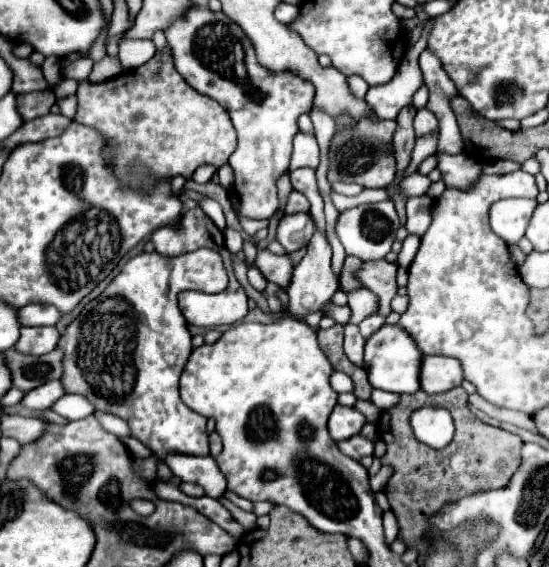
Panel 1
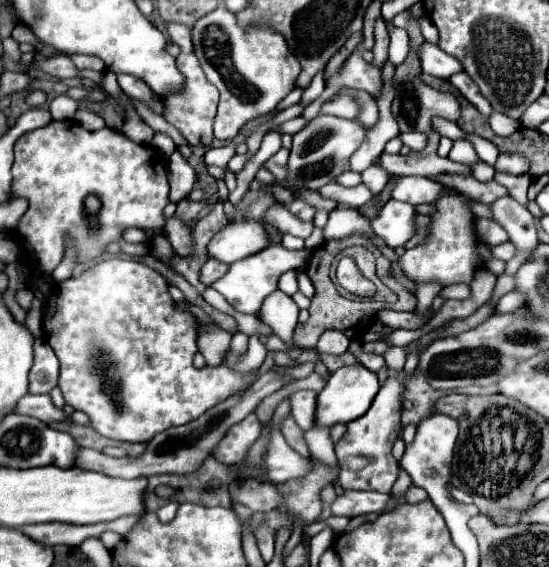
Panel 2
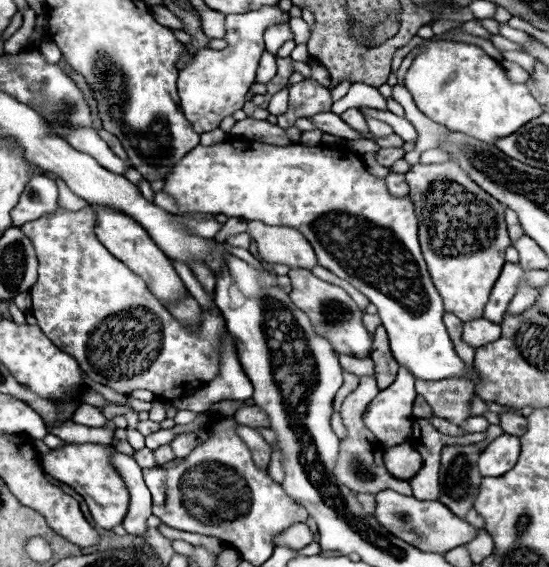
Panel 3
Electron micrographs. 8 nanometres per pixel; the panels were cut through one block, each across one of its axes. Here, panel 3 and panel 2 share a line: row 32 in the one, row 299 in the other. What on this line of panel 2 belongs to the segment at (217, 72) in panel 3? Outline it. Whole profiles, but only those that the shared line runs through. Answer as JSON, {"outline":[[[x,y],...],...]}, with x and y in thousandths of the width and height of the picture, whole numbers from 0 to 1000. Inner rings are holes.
{"outline":[[[510,430],[488,434],[481,444],[470,444],[466,451],[444,455],[437,462],[426,462],[415,476],[415,483],[393,497],[393,511],[415,529],[415,536],[441,550],[441,554],[466,554],[481,533],[481,526],[506,508],[506,490],[539,473],[557,473],[557,459],[565,455],[566,444],[559,439],[521,441]]]}

